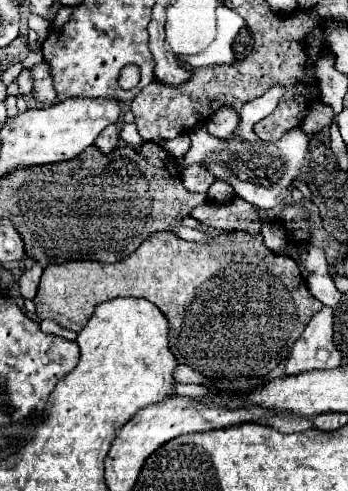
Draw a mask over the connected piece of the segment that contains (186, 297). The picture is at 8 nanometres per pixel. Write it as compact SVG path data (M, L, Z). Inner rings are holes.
M161 231L153 233L135 253L117 263L69 261L47 265L33 301L39 319L53 319L61 327L79 333L93 309L113 297L143 297L155 303L169 321L169 349L177 355L177 363L185 363L193 371L215 379L267 377L287 359L291 345L297 341L313 313L321 309L321 303L309 295L295 261L287 255L275 255L263 243L261 235L253 237L243 231L223 231L203 245Z

